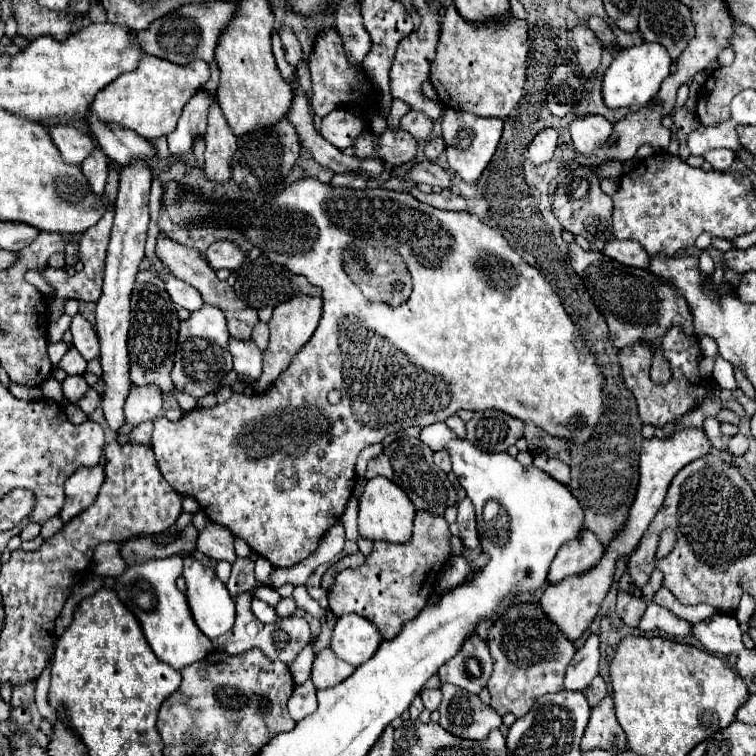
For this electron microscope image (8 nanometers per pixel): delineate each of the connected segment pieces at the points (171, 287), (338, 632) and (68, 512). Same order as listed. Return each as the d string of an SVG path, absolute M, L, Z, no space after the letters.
M168 277L166 291L168 291L168 295L170 295L170 299L172 299L172 303L176 307L184 307L188 311L196 311L204 303L200 293L194 287L190 287L188 283L184 283L184 281L176 279L176 277Z
M342 615L332 631L330 649L334 649L340 659L358 667L376 653L382 641L380 631L372 627L366 617Z
M96 465L96 467L90 467L90 469L78 469L64 485L64 493L66 493L66 503L64 503L64 509L60 513L62 521L68 523L72 517L80 515L84 509L88 509L100 487L102 487L102 481L104 481L104 467L102 465Z

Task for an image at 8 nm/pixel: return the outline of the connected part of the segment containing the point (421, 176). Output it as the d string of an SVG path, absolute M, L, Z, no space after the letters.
M424 161L424 163L418 163L414 165L410 171L408 171L408 177L418 185L418 183L428 183L428 185L438 185L442 189L448 189L452 187L452 181L450 181L450 173L446 169L442 169L438 163L430 163L430 161Z

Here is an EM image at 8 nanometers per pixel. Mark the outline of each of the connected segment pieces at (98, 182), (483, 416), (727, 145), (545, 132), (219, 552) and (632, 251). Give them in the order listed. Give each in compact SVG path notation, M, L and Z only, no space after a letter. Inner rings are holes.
M96 149L96 153L92 153L92 157L86 157L80 163L80 167L82 167L82 173L88 177L92 191L102 195L104 185L106 185L106 177L108 177L108 157L100 149Z
M496 409L476 411L466 423L466 439L488 453L502 453L522 437L524 423Z
M722 121L722 123L714 123L712 127L700 125L698 129L694 129L688 137L688 147L692 155L704 155L710 149L730 149L730 151L740 151L742 145L738 141L738 133L736 133L736 123L734 121Z
M542 129L534 137L534 141L530 143L530 147L528 147L530 161L536 163L536 165L550 161L554 157L556 145L558 145L558 133L556 133L556 129Z
M210 521L198 537L198 551L202 551L204 555L208 555L212 559L222 559L222 561L234 563L236 561L234 535L228 533L228 529L224 529L222 525L216 525Z
M608 241L602 249L604 255L612 257L614 261L622 263L622 265L628 265L628 267L640 267L640 269L646 269L648 267L648 253L644 253L642 245L636 243L636 241Z

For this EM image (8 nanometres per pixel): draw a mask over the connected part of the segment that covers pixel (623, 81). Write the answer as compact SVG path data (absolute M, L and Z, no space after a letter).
M640 43L632 47L618 47L614 61L602 79L602 99L610 109L620 107L644 107L658 93L662 81L670 75L670 63L666 49L658 43Z

